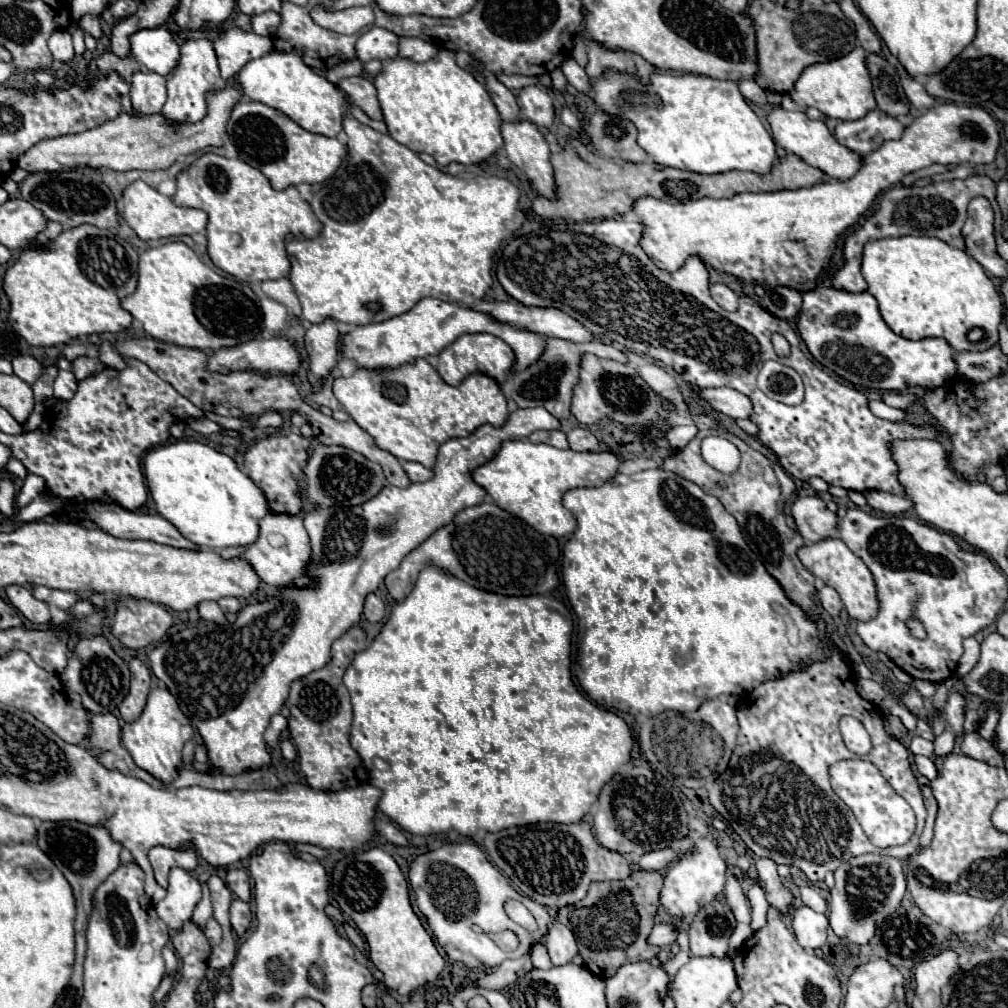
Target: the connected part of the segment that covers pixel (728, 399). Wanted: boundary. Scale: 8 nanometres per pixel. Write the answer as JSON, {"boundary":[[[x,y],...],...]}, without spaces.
{"boundary":[[[701,388],[699,398],[707,400],[717,412],[731,418],[749,418],[751,402],[733,388]]]}

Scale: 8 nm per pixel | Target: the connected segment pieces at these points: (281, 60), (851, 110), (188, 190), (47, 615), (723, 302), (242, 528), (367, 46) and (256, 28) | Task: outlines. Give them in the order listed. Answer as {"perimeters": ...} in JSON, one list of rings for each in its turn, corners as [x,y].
{"perimeters":[[[[269,52],[253,62],[247,62],[239,70],[239,88],[249,100],[267,104],[287,114],[307,132],[333,138],[343,130],[341,122],[347,114],[345,92],[337,90],[329,80],[317,76],[309,66],[305,66],[305,62],[297,54]]],[[[857,46],[843,58],[837,58],[837,60],[825,62],[825,64],[813,64],[813,66],[803,70],[803,74],[795,82],[795,88],[793,88],[793,92],[789,96],[799,106],[803,108],[813,106],[813,108],[821,110],[829,118],[859,120],[869,110],[877,108],[875,106],[875,96],[873,96],[871,76],[869,76],[869,70],[865,66],[865,58],[867,58],[867,52],[861,46]]],[[[203,154],[189,168],[177,174],[177,194],[173,196],[173,202],[177,206],[189,206],[207,212],[207,252],[213,264],[243,282],[265,282],[285,278],[291,270],[291,262],[285,250],[285,236],[293,234],[297,240],[309,240],[321,232],[321,222],[313,214],[311,206],[305,200],[301,200],[295,186],[277,192],[257,168],[251,168],[241,160],[229,160],[219,154]]],[[[7,586],[5,588],[9,602],[33,624],[49,624],[51,622],[51,612],[45,602],[39,602],[31,590],[25,586]]],[[[713,284],[711,286],[711,296],[723,310],[727,310],[727,312],[735,312],[737,310],[737,294],[729,286]]],[[[179,440],[151,450],[143,468],[157,510],[163,510],[163,518],[191,542],[203,548],[229,548],[257,540],[259,520],[269,512],[267,500],[229,456],[201,442]]],[[[373,26],[369,32],[361,34],[355,44],[355,58],[361,62],[387,60],[397,56],[397,36],[385,28]]],[[[263,12],[257,16],[251,16],[251,30],[255,34],[265,34],[273,38],[279,24],[281,24],[281,16],[277,12]]]]}

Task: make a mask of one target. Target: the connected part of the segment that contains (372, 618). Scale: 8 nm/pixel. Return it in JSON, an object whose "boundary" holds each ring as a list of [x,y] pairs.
{"boundary":[[[369,594],[365,598],[365,612],[363,614],[369,622],[381,622],[385,616],[385,604],[375,594]]]}

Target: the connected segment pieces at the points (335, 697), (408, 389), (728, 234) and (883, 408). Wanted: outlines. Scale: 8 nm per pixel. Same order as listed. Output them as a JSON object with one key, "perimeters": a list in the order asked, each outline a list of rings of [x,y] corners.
{"perimeters":[[[[359,626],[349,628],[341,638],[331,646],[331,660],[325,668],[311,672],[305,678],[299,678],[291,684],[287,698],[289,716],[289,734],[293,744],[299,750],[301,772],[307,778],[307,784],[313,790],[343,790],[367,782],[367,772],[361,764],[359,754],[349,744],[351,730],[351,702],[349,692],[343,684],[343,672],[353,662],[353,656],[365,648],[365,632]]],[[[417,358],[415,362],[403,364],[399,368],[381,368],[381,370],[359,368],[349,378],[337,378],[333,382],[333,394],[341,402],[345,412],[377,442],[381,450],[391,452],[399,460],[419,462],[425,468],[435,466],[437,448],[445,440],[465,438],[465,432],[471,434],[473,430],[477,430],[477,426],[483,426],[483,424],[503,426],[509,418],[505,396],[501,392],[501,386],[493,378],[485,374],[471,374],[459,386],[449,386],[441,380],[437,370],[425,358]]],[[[953,102],[931,106],[927,112],[917,116],[905,130],[899,140],[883,142],[877,150],[863,156],[859,172],[845,180],[819,182],[811,188],[799,190],[781,190],[767,194],[737,194],[733,198],[701,198],[683,204],[667,204],[657,198],[641,198],[635,202],[635,214],[643,218],[645,232],[641,246],[653,264],[661,270],[673,272],[683,266],[683,262],[695,254],[707,260],[715,270],[733,274],[739,280],[755,282],[761,286],[789,286],[797,292],[809,292],[815,288],[819,268],[829,264],[839,236],[855,226],[859,218],[871,208],[875,198],[881,192],[887,192],[889,186],[901,182],[903,176],[927,168],[931,164],[991,164],[999,150],[999,126],[989,112],[977,106],[957,106]]],[[[869,400],[869,410],[871,410],[875,416],[885,418],[885,420],[891,420],[891,422],[903,422],[903,420],[905,420],[905,412],[903,412],[903,410],[891,408],[891,406],[883,404],[881,400]]]]}

